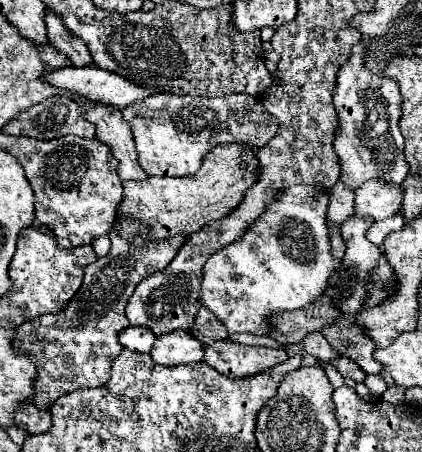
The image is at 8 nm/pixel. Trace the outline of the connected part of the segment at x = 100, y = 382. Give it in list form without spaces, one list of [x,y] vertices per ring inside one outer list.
[[[112,229],[108,237],[112,243],[108,255],[84,269],[82,287],[62,313],[44,315],[16,327],[16,349],[38,357],[40,375],[36,381],[36,395],[32,399],[40,409],[50,409],[58,397],[72,391],[104,387],[108,383],[112,359],[122,351],[118,331],[128,327],[128,319],[124,315],[128,299],[142,279],[156,271],[164,271],[176,257],[176,251],[188,241],[188,237],[176,235],[164,241],[152,241],[138,251],[128,243],[128,239],[120,237],[118,229]]]

